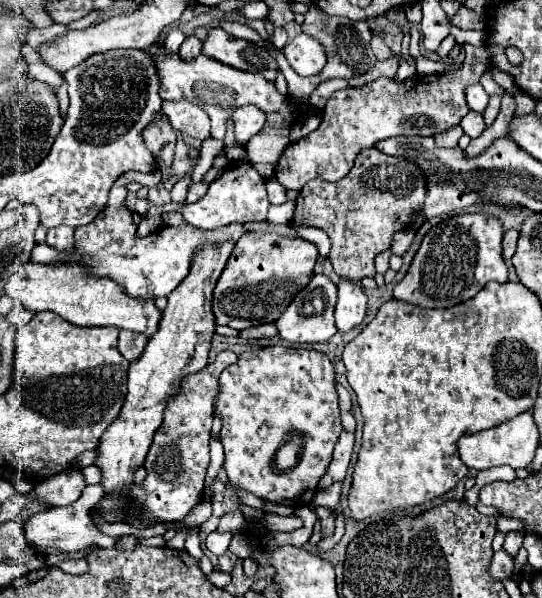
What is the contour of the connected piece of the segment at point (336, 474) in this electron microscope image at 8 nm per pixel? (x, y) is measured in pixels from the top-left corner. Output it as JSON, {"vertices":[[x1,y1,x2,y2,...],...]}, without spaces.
{"vertices":[[342,431,340,433,340,439,336,443,336,449,334,449,334,457,332,457,332,463,328,467,328,471,324,473,324,477,320,479,320,489,326,489,330,487,334,481,342,481,344,475,346,475,346,469,350,465,350,455,352,455,352,447,354,447,354,433,348,433,348,431]]}

